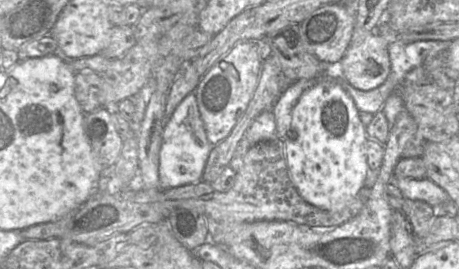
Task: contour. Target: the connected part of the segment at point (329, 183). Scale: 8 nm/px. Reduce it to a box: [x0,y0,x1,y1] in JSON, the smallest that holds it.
[284,78,368,211]

